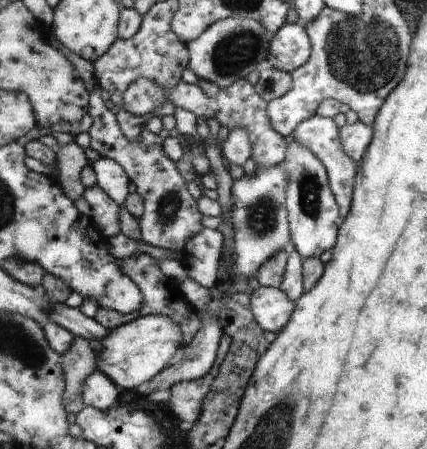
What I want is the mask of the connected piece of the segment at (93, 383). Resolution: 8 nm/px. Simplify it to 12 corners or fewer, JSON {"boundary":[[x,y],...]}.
{"boundary":[[99,370],[83,382],[86,407],[108,410],[118,403],[116,384]]}

